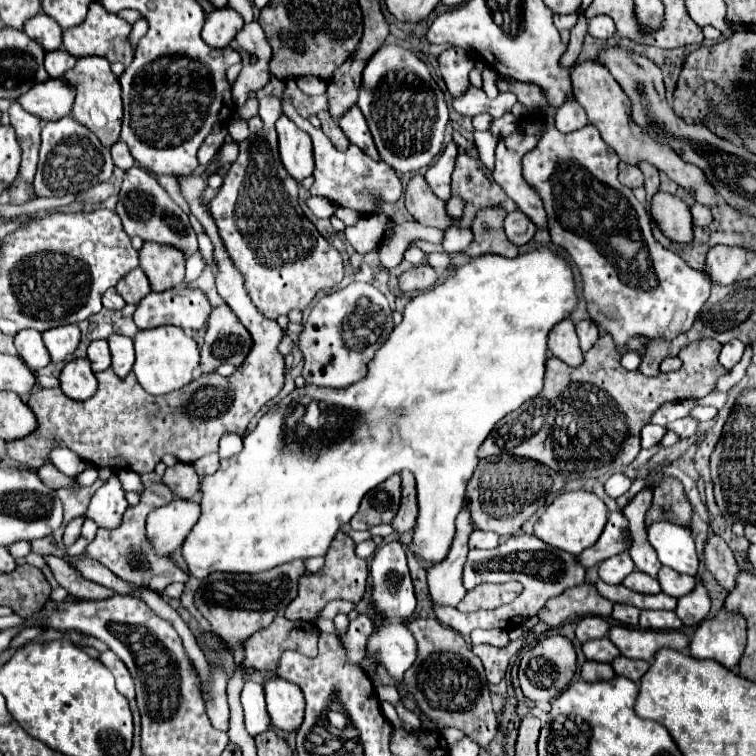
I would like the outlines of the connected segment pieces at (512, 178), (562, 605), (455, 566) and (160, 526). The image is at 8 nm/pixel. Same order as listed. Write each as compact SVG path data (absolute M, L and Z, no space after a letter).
M523 118L523 124L519 124L519 128L513 134L499 140L497 148L495 148L495 168L492 173L494 180L505 190L505 194L511 200L515 200L515 204L529 216L529 220L537 228L547 228L547 214L543 210L543 202L537 196L537 192L521 176L521 158L525 152L529 152L537 144L543 130L545 130L545 122L533 122L533 120Z
M581 584L565 590L557 598L551 598L541 610L539 620L551 628L561 626L571 614L595 614L595 616L611 616L613 602L601 598L593 584Z
M465 502L457 516L457 534L445 562L431 566L427 570L429 594L437 606L457 606L465 596L463 586L463 566L467 562L469 552L469 536L475 530L471 520L469 504Z
M181 498L171 500L165 508L153 510L147 516L147 536L157 554L173 554L183 544L199 516L201 506Z

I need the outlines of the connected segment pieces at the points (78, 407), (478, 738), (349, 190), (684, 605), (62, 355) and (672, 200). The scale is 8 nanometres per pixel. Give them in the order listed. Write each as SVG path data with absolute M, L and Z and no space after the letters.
M223 144L217 164L201 176L181 178L181 192L191 206L191 212L203 224L207 236L215 246L215 262L217 262L217 290L219 296L227 302L233 314L241 320L241 324L253 334L253 346L245 362L233 372L233 376L225 378L217 372L205 374L183 386L179 392L169 392L165 396L151 396L141 390L135 374L127 374L125 378L117 378L111 368L97 372L99 390L93 398L85 402L75 402L67 398L61 388L53 390L37 390L29 396L29 406L37 416L37 430L25 438L5 442L5 452L11 460L17 460L25 468L41 468L47 464L47 454L55 446L67 446L83 460L93 462L95 466L107 466L111 470L133 470L137 474L153 472L163 454L173 454L179 462L191 464L197 458L217 452L221 436L233 432L243 436L249 420L283 388L285 376L285 358L279 354L277 346L281 342L283 330L275 320L267 320L251 302L241 282L241 274L237 274L233 262L225 254L225 246L221 246L221 238L217 234L213 218L209 218L207 208L201 204L203 188L207 186L207 176L215 172L225 162L233 162L239 154L239 144Z
M435 618L413 620L409 630L415 634L419 652L417 662L405 672L404 683L399 686L383 666L377 668L372 680L374 686L395 686L400 695L411 692L417 702L421 702L421 710L431 718L451 720L453 726L465 730L465 734L477 742L479 746L487 746L497 736L497 716L491 708L489 698L489 682L485 678L485 670L481 660L467 648L467 642L455 630L439 624Z
M283 94L281 96L281 104L283 104L283 112L307 134L311 134L313 138L313 150L315 150L315 182L311 186L311 194L313 196L321 196L325 194L331 202L343 206L343 208L351 208L357 210L361 214L375 214L377 208L383 202L397 202L401 198L403 192L403 184L397 178L395 170L391 166L387 166L385 162L375 162L371 160L365 152L361 152L357 146L349 146L345 152L339 152L331 146L329 138L323 134L323 130L317 130L311 126L309 120L301 118L295 110L295 106L291 104L289 96Z
M697 580L695 590L689 592L687 596L679 598L679 604L677 604L675 612L685 622L685 626L697 626L705 620L705 616L709 614L709 608L711 608L711 602L709 602L707 590Z
M77 324L73 326L57 326L53 330L47 330L43 332L43 342L49 350L49 356L51 356L51 362L57 364L57 362L63 362L65 358L69 358L77 344L79 344L79 328Z
M657 192L651 200L651 216L657 222L659 230L669 236L673 242L691 242L693 238L693 224L689 206L667 192Z

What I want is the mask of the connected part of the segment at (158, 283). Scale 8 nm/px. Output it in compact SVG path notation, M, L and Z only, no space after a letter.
M145 242L139 250L139 262L153 292L175 288L185 278L185 256L181 250L173 250L173 246Z

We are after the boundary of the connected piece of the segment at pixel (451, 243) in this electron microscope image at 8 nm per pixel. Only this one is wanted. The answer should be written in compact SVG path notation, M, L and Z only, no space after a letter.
M449 228L445 230L445 238L443 238L443 250L453 254L453 252L463 252L465 246L469 246L473 242L473 232L471 230L461 230L461 228Z

